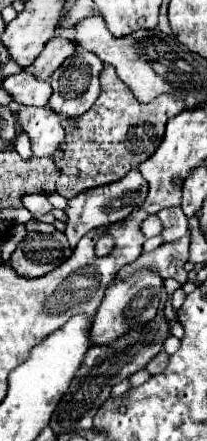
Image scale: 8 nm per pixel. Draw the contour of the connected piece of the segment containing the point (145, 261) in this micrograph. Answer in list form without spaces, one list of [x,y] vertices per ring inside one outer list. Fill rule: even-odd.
[[[182,237],[176,243],[164,243],[162,247],[150,251],[150,253],[142,253],[136,263],[126,265],[116,277],[118,279],[126,279],[130,277],[136,269],[140,267],[154,267],[164,279],[172,277],[180,283],[186,283],[188,273],[184,271],[184,263],[188,261],[188,245],[190,245],[190,237]]]

